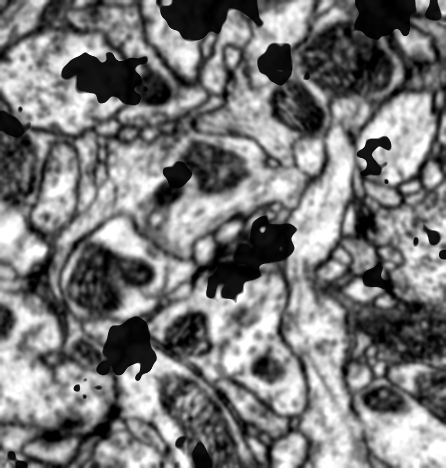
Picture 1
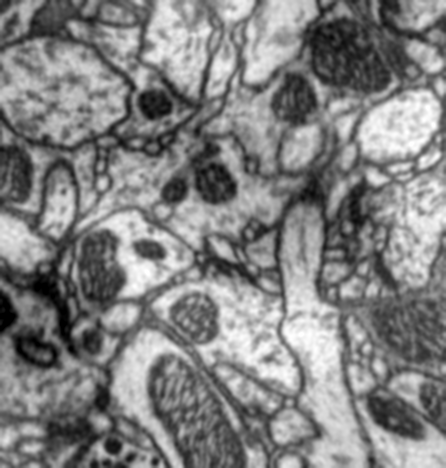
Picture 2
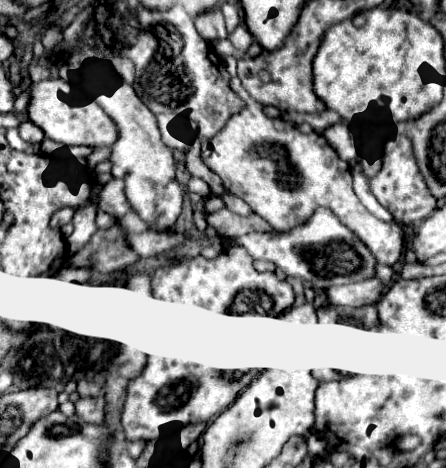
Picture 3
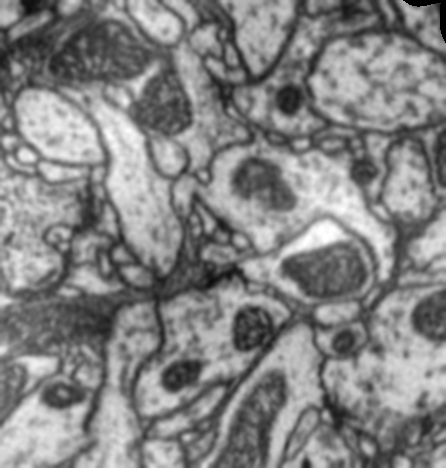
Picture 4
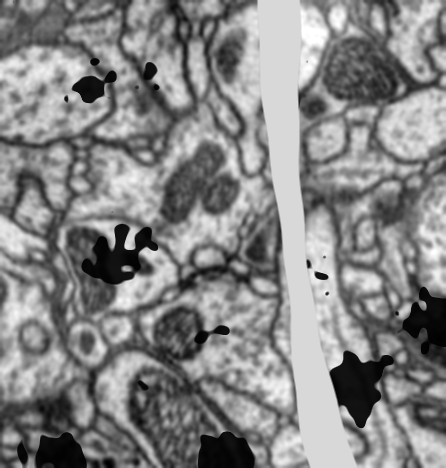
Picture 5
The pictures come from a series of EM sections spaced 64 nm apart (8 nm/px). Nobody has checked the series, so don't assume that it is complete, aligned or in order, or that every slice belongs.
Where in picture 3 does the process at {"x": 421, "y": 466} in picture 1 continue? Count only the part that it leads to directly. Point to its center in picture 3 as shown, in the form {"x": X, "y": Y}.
{"x": 59, "y": 458}

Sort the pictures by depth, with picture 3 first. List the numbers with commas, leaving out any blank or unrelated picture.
3, 4, 1, 2, 5

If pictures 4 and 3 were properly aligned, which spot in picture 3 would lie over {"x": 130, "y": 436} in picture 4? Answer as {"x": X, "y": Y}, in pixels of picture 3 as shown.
{"x": 123, "y": 465}

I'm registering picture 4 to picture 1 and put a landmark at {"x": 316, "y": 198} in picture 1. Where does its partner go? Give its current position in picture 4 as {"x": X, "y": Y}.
{"x": 151, "y": 198}

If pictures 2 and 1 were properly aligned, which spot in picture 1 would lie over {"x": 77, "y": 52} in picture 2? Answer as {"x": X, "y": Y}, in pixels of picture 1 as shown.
{"x": 78, "y": 42}

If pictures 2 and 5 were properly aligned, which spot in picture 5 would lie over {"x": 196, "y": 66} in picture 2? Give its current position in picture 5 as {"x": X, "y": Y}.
{"x": 172, "y": 55}

